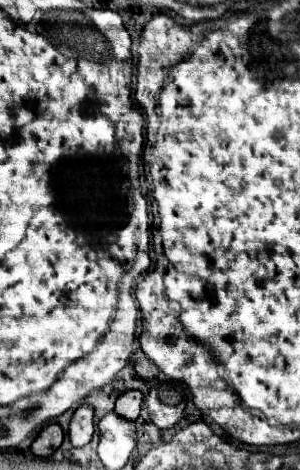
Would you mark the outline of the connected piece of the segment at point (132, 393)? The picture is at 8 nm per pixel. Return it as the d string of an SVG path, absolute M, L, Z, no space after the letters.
M129 390L121 394L115 402L115 412L127 420L137 420L143 404L143 394L139 390Z

